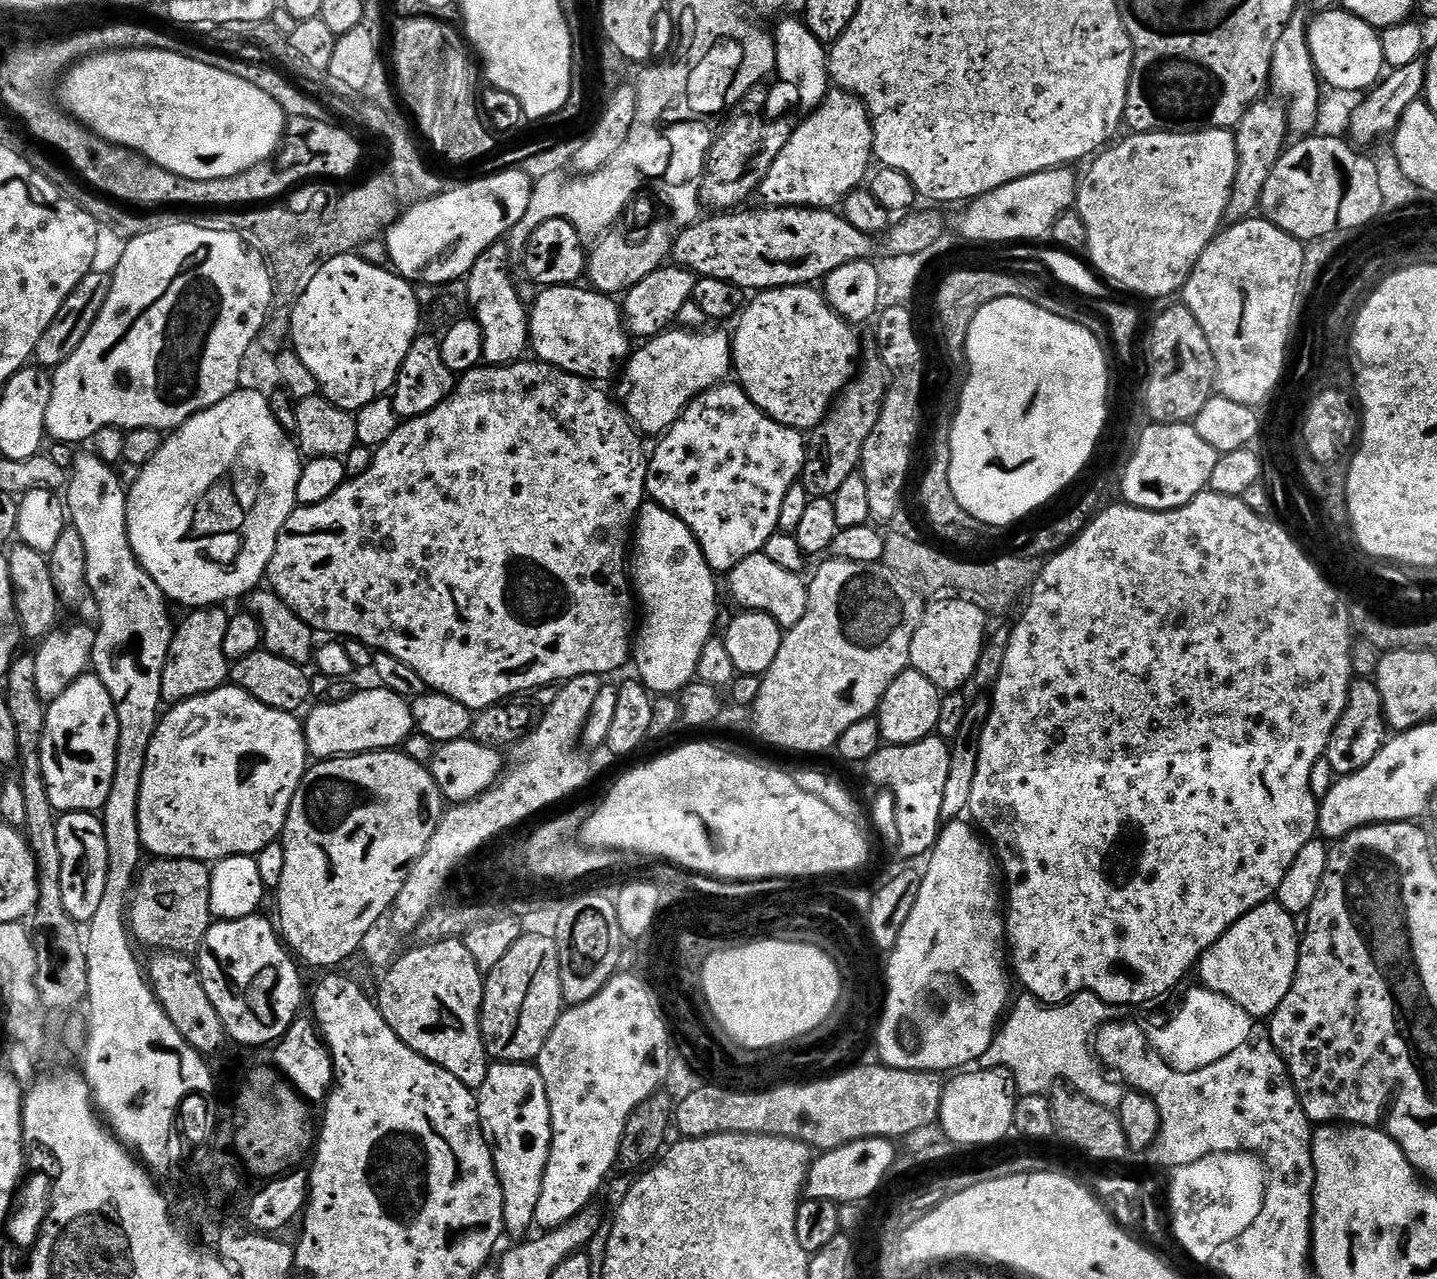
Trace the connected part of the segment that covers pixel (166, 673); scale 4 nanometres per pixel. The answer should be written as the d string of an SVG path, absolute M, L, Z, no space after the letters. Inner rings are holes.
M220 606L211 608L198 608L187 613L184 621L179 621L178 627L173 631L170 650L166 658L166 666L162 670L162 694L161 701L169 705L180 704L184 700L189 700L195 696L205 696L208 692L213 692L216 688L225 687L230 676L230 661L224 653L224 639L230 619L229 613L224 613L225 609Z

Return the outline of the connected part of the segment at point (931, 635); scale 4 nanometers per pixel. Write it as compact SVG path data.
M948 598L943 602L932 602L924 609L918 630L910 642L910 664L941 693L959 692L973 679L980 655L986 645L984 638L986 613L978 605L959 598Z

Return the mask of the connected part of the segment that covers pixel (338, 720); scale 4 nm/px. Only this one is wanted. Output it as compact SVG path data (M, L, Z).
M373 686L369 692L356 690L352 696L336 703L323 702L303 721L304 742L308 755L313 761L323 762L342 756L361 756L363 752L383 752L396 750L413 735L412 705L407 699L381 686Z

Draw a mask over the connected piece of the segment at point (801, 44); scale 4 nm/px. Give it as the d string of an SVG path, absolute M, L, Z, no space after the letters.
M784 18L780 22L774 28L775 75L780 76L780 81L773 88L767 89L766 112L772 118L787 117L787 112L810 113L822 103L830 91L828 52L825 45L811 33L803 19Z

